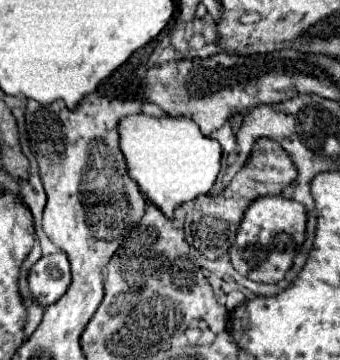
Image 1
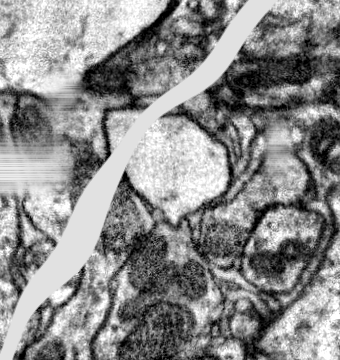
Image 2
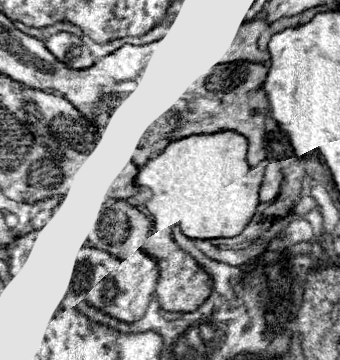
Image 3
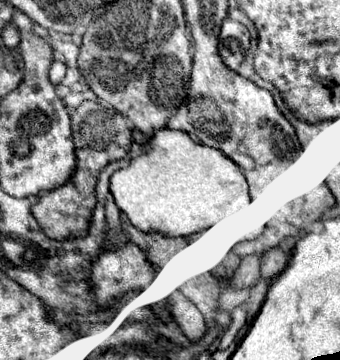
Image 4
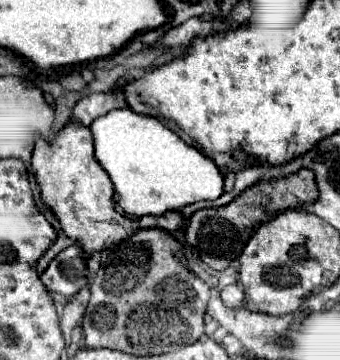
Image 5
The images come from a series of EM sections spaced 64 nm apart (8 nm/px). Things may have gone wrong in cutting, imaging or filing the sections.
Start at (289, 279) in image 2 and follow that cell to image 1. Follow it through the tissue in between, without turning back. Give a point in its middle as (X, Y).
(273, 229)

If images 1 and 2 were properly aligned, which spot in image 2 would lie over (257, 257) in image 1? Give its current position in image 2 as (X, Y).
(265, 262)

